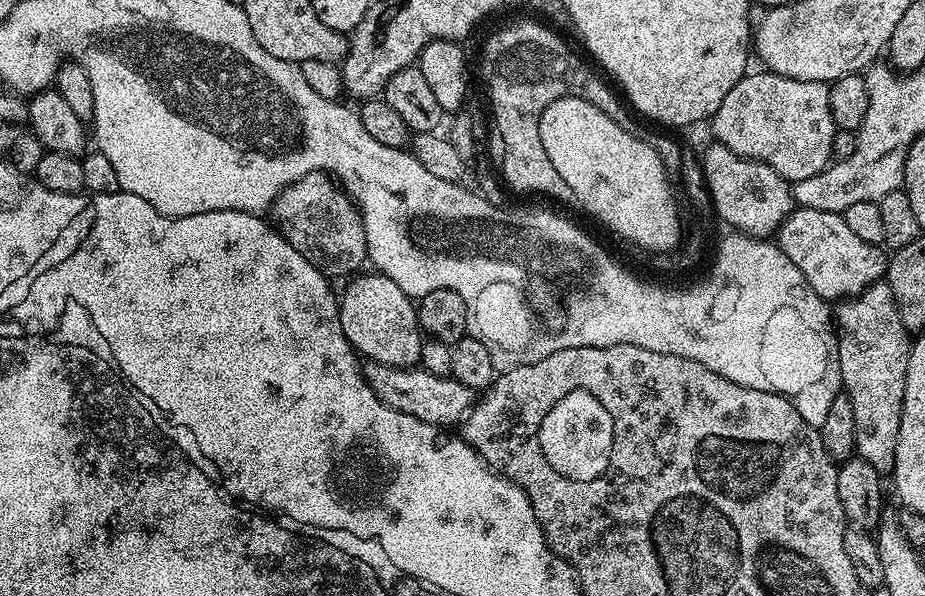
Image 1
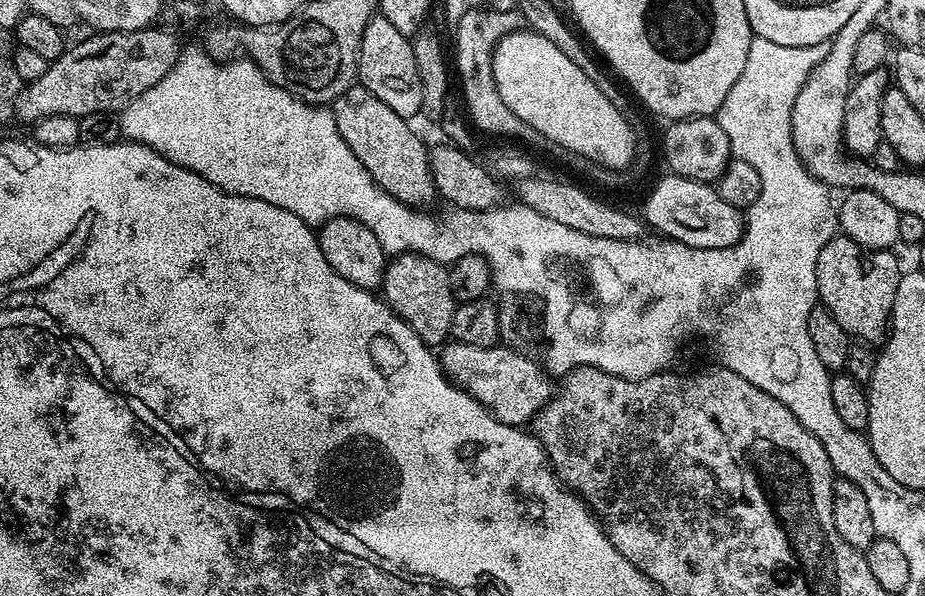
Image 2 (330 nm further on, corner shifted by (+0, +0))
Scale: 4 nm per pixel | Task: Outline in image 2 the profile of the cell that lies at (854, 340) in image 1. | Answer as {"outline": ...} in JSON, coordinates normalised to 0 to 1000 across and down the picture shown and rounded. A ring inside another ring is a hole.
{"outline":[[[905,393],[889,413],[889,426],[884,426],[882,493],[885,508],[922,572],[947,581],[957,569],[964,535],[966,493],[975,461],[966,424],[964,419],[945,423],[928,413],[918,396]]]}

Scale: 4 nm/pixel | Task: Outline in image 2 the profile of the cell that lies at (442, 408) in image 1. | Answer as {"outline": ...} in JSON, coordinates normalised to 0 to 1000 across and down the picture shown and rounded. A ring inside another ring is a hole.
{"outline":[[[489,570],[475,586],[474,602],[481,631],[507,658],[529,695],[544,711],[570,713],[591,681],[599,663],[597,638],[574,604],[554,584],[537,581],[504,581],[504,574]]]}

